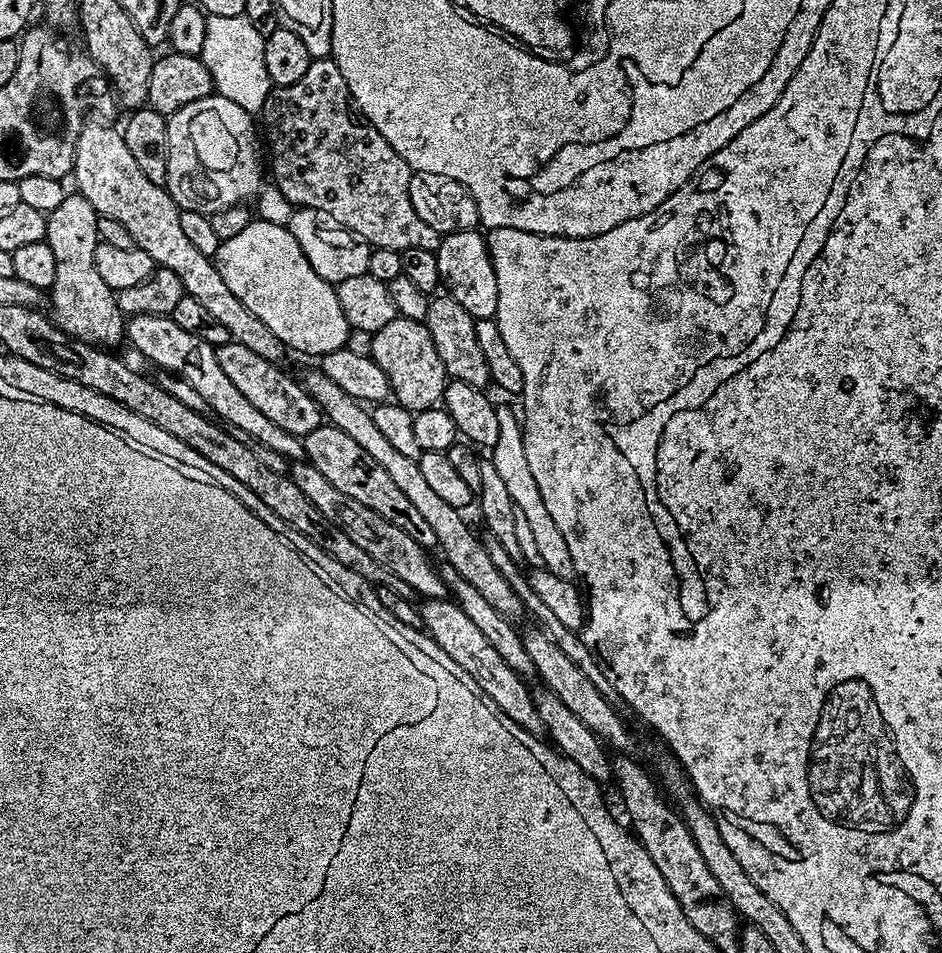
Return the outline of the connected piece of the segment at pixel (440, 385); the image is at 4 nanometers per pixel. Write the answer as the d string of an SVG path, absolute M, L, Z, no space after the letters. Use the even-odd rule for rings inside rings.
M396 315L390 322L386 322L386 326L382 326L382 330L371 333L370 340L371 358L378 362L378 366L382 366L392 387L391 395L395 403L415 414L427 408L435 408L443 401L444 386L449 376L441 358L438 358L430 330L424 322Z

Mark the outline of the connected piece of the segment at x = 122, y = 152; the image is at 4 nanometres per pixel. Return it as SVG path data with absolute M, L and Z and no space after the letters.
M85 123L78 134L76 157L72 163L72 172L76 176L79 195L94 206L97 216L114 218L130 230L136 247L150 254L153 265L170 270L180 279L187 295L198 298L199 304L208 311L226 330L230 330L233 342L244 344L254 354L273 362L283 361L286 345L251 310L246 310L238 298L230 291L230 286L216 269L213 257L199 252L197 247L186 238L179 216L182 209L170 198L164 184L155 184L142 174L138 162L130 155L126 147L123 131L119 127L103 128L100 124Z

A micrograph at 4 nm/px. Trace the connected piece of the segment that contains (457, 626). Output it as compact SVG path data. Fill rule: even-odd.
M450 598L424 600L421 605L420 620L428 627L425 629L432 641L442 650L446 650L446 654L450 654L450 658L454 658L454 662L458 662L458 666L462 666L462 670L466 670L466 674L470 674L470 678L474 678L474 682L482 686L482 690L505 716L510 717L515 724L522 726L527 732L543 733L542 718L538 718L538 710L532 701L529 685L524 685L527 684L525 677L514 674L514 670L506 666L506 661L500 657L498 650L490 646L482 630L474 626L474 621L461 610L459 605Z

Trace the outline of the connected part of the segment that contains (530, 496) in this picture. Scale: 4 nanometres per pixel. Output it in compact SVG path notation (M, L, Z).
M497 407L498 414L498 442L490 449L490 459L494 470L498 470L510 498L516 503L516 509L522 510L526 516L527 523L534 533L535 544L542 554L545 562L545 570L550 574L558 574L558 578L576 580L577 575L574 570L574 558L570 558L570 549L566 546L566 538L562 538L562 530L554 523L554 518L550 518L550 510L546 510L546 502L542 502L542 493L538 490L538 485L534 483L534 474L530 471L530 462L526 462L526 446L524 445L524 429L521 421L508 408Z

